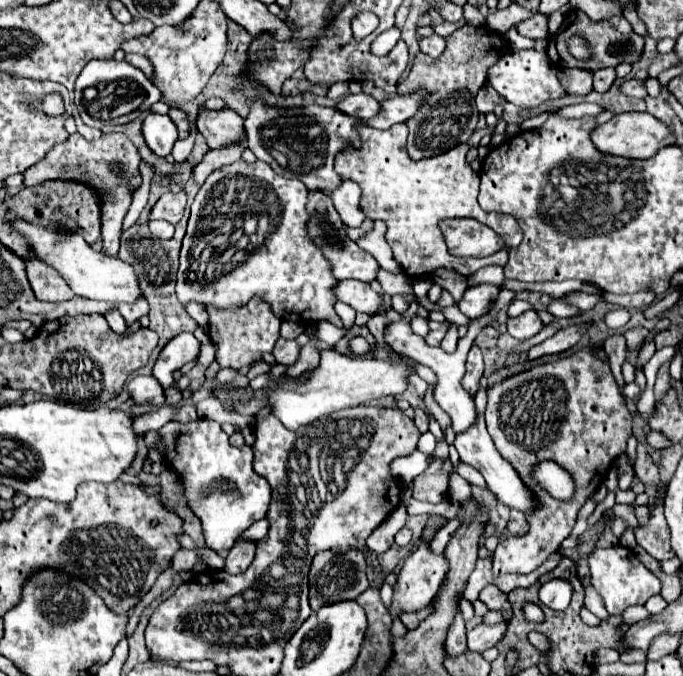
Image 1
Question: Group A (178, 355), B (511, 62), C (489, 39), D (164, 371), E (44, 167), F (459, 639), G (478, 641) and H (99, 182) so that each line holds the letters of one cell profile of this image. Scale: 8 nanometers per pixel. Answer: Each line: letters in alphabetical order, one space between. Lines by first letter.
A D
B
C
E H
F
G

